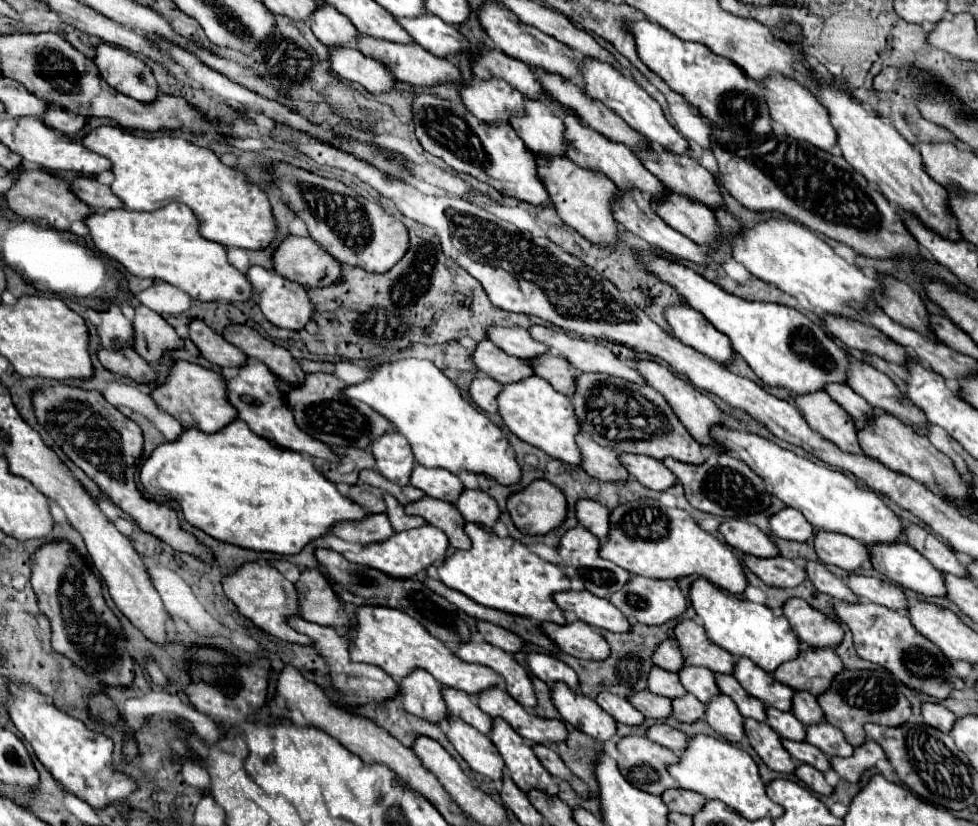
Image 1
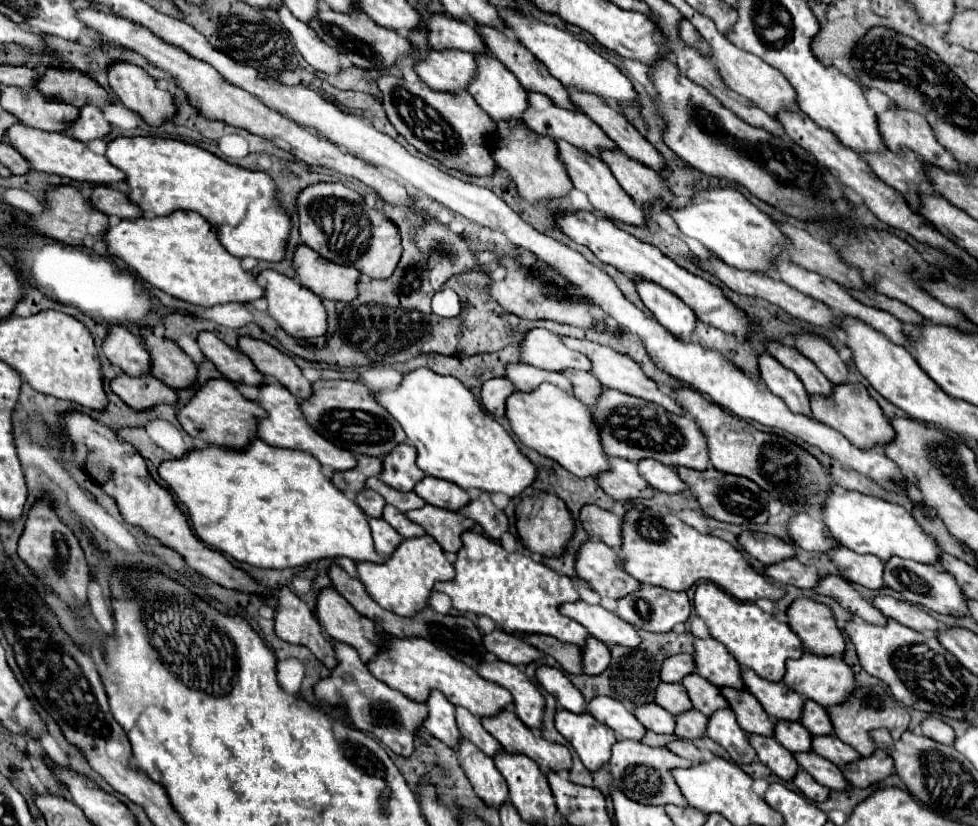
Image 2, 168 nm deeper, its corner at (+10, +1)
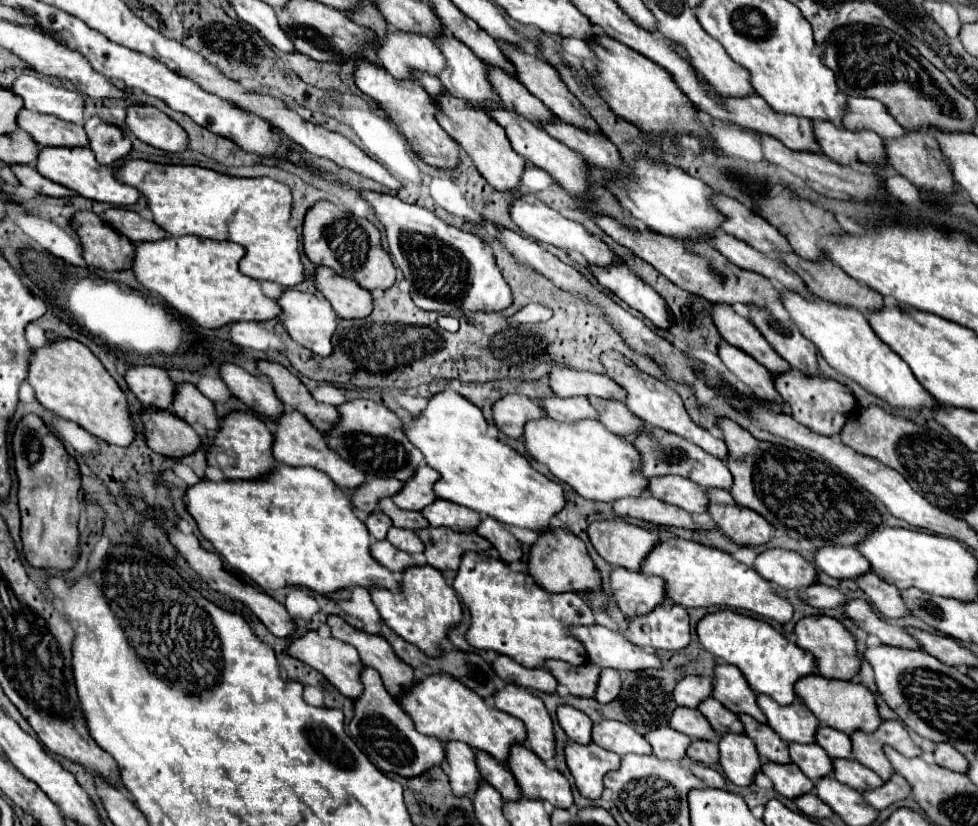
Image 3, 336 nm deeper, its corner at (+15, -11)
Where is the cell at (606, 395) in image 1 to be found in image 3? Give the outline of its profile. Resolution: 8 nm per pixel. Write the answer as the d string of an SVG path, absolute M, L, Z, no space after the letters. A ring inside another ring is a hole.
M654 430L652 436L638 436L634 440L634 446L640 450L640 464L642 464L640 472L646 478L678 474L682 478L688 478L688 480L700 484L702 488L722 488L722 490L732 488L732 474L730 474L724 460L704 452L696 444L692 444L688 440L682 440L676 434L670 434L666 430Z

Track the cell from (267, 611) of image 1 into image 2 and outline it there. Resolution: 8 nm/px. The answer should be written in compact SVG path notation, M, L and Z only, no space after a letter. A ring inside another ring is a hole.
M287 586L279 588L273 620L275 634L281 640L289 644L307 646L327 668L333 668L337 664L331 640L319 628L313 610Z

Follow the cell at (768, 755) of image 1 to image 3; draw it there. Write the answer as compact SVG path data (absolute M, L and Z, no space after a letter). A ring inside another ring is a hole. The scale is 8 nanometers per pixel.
M764 764L764 774L774 782L778 794L794 800L800 794L808 794L814 788L814 782L804 776L804 772L796 764Z

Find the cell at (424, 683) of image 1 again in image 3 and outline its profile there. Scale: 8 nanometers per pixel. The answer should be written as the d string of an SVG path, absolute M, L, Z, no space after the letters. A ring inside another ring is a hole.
M450 742L446 744L446 754L446 774L450 778L452 792L456 792L456 796L472 798L484 780L472 748L464 742Z

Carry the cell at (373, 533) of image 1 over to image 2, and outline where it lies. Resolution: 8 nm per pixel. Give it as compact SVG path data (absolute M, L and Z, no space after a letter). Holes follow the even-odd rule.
M369 518L369 526L371 526L371 534L373 534L373 544L379 556L389 556L397 544L403 540L401 534L397 534L383 518Z

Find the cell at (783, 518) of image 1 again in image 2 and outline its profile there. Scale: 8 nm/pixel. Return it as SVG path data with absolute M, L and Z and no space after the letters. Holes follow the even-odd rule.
M799 512L793 518L789 518L785 530L787 530L787 538L793 544L801 546L803 550L827 552L837 544L837 540L827 532L825 524L819 520L813 520L805 512Z

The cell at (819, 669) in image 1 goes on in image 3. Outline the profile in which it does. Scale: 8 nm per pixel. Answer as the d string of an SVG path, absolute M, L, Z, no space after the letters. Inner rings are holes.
M812 674L808 678L798 680L796 692L798 692L800 700L814 712L814 716L818 716L818 720L824 726L842 730L846 734L854 734L856 730L872 734L882 722L882 718L878 714L878 706L876 706L876 696L864 684L828 680L824 676Z

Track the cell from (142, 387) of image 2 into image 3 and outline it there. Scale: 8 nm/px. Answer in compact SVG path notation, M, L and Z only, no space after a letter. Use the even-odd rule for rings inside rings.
M146 408L142 414L146 426L148 446L168 458L184 458L202 448L202 438L184 420L172 416L168 410Z

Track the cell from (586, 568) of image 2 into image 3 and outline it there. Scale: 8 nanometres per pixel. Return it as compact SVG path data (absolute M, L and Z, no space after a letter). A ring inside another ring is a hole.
M616 568L612 570L610 584L620 610L630 618L644 616L666 600L664 580L658 576L644 576L640 572Z

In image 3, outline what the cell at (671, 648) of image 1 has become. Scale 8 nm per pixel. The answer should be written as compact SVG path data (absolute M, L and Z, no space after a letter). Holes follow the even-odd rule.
M686 676L676 684L674 690L674 700L678 706L686 706L696 710L700 702L712 696L712 678L706 676Z

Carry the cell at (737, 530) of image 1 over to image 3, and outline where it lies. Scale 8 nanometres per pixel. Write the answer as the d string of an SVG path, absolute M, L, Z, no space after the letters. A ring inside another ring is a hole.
M782 548L764 550L754 562L754 570L786 590L800 590L818 582L818 570L812 562L798 552Z

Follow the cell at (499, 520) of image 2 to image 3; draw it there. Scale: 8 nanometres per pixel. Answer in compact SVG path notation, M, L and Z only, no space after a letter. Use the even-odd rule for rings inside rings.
M484 518L476 532L480 536L484 536L498 550L498 554L500 554L500 558L504 562L510 564L510 562L518 562L522 558L522 546L520 546L520 542L510 532L506 532L496 520Z

